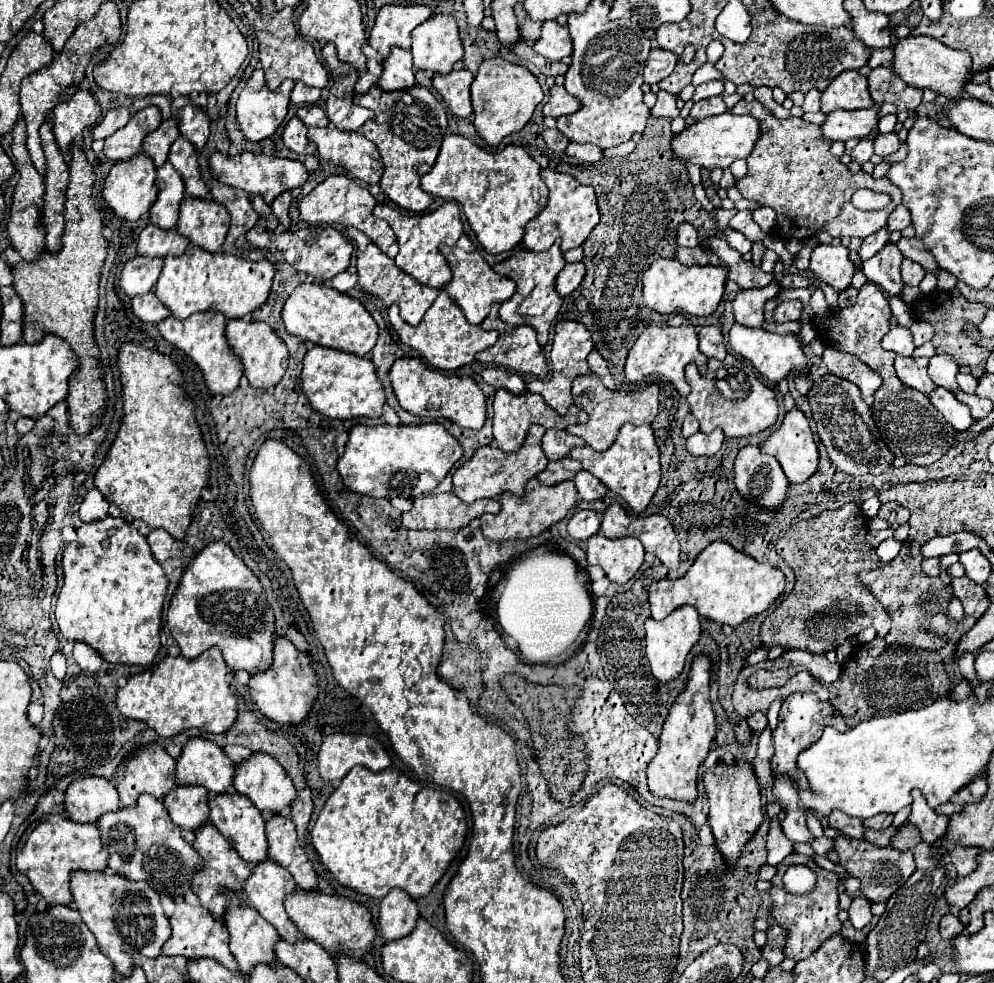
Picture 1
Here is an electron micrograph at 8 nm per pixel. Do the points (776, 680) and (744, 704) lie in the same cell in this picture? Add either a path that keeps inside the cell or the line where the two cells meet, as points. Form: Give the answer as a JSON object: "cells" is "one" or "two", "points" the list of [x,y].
{"cells":"two","points":[[766,669],[762,669],[761,671],[755,672],[748,679],[749,686],[751,686],[751,688],[754,689],[777,688]]}

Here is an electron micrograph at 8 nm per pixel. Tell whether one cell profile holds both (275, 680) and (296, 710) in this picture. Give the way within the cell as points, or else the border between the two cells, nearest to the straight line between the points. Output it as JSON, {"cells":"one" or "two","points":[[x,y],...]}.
{"cells":"one","points":[[287,695]]}

